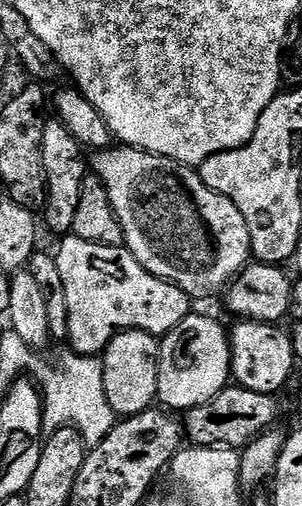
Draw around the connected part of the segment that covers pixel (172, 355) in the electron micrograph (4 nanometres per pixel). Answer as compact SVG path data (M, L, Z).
M193 312L169 334L159 339L160 354L156 359L156 397L161 407L169 411L187 412L206 404L210 397L208 378L220 374L220 362L232 361L229 335L212 318Z

